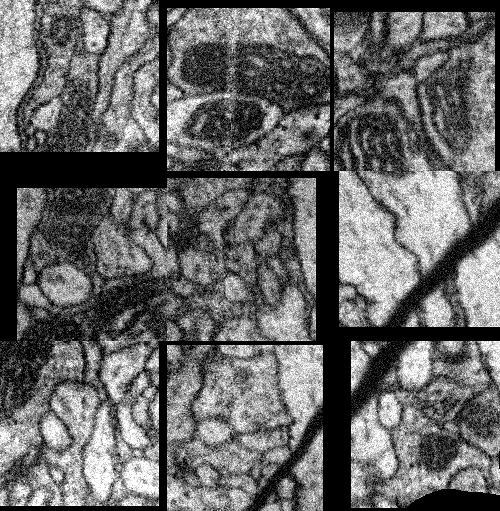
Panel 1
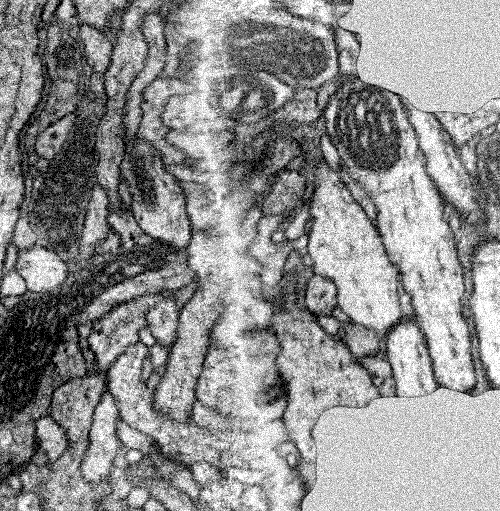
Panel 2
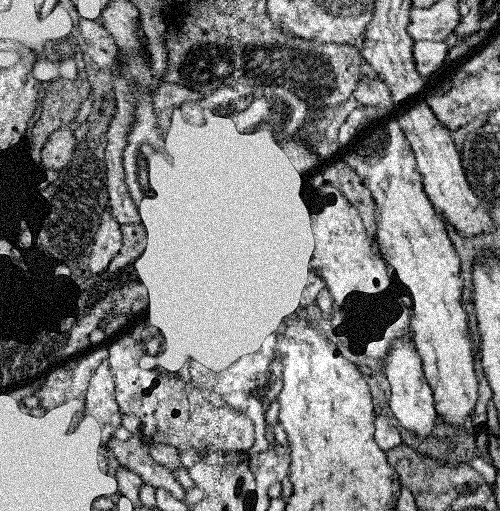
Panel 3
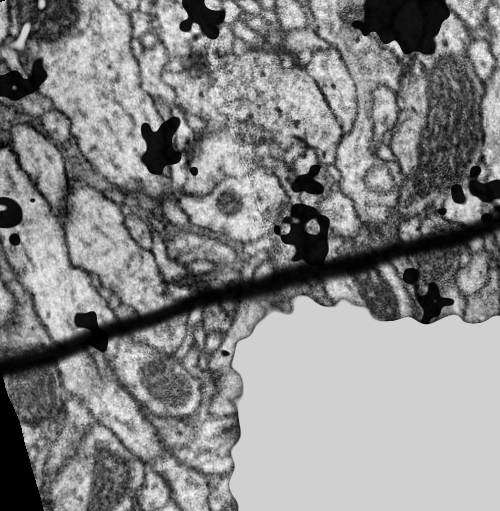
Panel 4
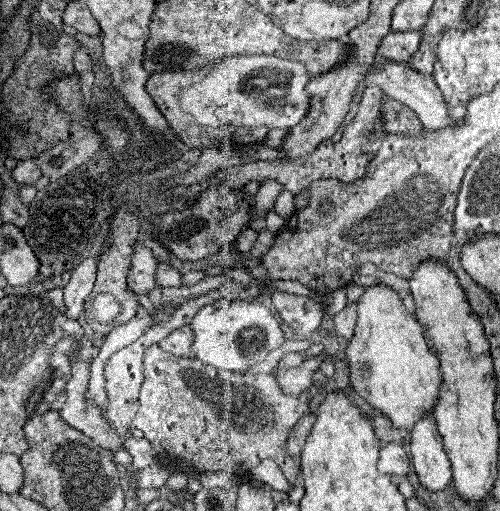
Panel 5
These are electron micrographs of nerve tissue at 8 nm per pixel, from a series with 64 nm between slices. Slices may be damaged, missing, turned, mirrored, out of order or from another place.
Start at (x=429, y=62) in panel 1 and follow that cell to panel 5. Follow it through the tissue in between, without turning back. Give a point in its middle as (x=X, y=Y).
(x=400, y=46)

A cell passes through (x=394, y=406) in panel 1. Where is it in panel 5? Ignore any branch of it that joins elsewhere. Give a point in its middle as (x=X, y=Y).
(x=393, y=460)

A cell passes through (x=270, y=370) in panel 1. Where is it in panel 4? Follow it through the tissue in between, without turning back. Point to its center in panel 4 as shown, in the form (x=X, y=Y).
(x=220, y=153)

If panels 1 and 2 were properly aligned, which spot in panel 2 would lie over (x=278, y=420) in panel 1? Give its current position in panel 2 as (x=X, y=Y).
(x=272, y=396)

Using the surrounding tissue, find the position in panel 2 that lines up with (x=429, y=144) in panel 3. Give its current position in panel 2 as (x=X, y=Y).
(x=439, y=152)

